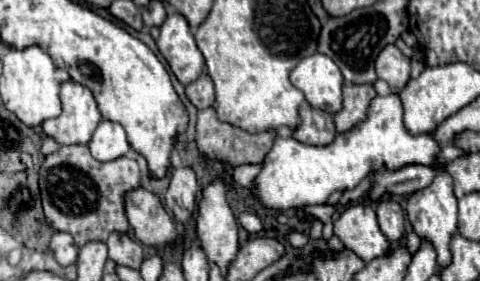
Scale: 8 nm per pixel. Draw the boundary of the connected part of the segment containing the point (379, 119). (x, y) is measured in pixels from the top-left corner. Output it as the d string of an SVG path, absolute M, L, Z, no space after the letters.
M396 94L392 96L376 96L372 100L372 106L368 110L368 120L364 120L362 124L358 124L356 128L352 128L346 134L338 134L334 138L332 144L328 146L310 146L310 144L302 144L298 140L290 138L282 138L276 136L272 150L264 156L262 160L262 170L260 174L254 178L254 186L252 186L252 194L258 198L258 202L266 208L274 208L274 210L290 210L290 208L304 208L304 206L312 206L312 204L324 204L328 200L328 196L334 190L350 190L354 186L358 186L368 174L372 174L374 170L386 166L386 168L402 168L406 164L434 164L438 154L438 144L432 138L432 134L420 134L420 136L412 136L408 134L408 130L402 124L402 102Z

